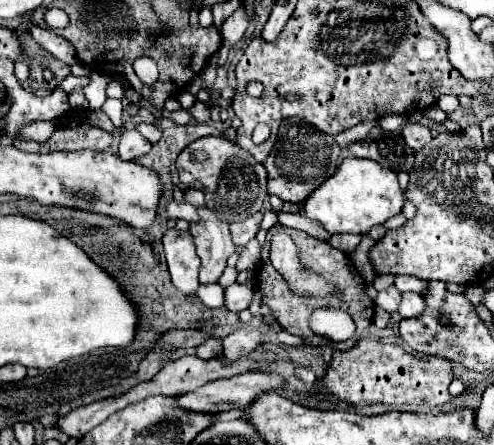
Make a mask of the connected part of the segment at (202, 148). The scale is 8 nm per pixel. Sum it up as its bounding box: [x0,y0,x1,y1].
[177,137,267,223]

